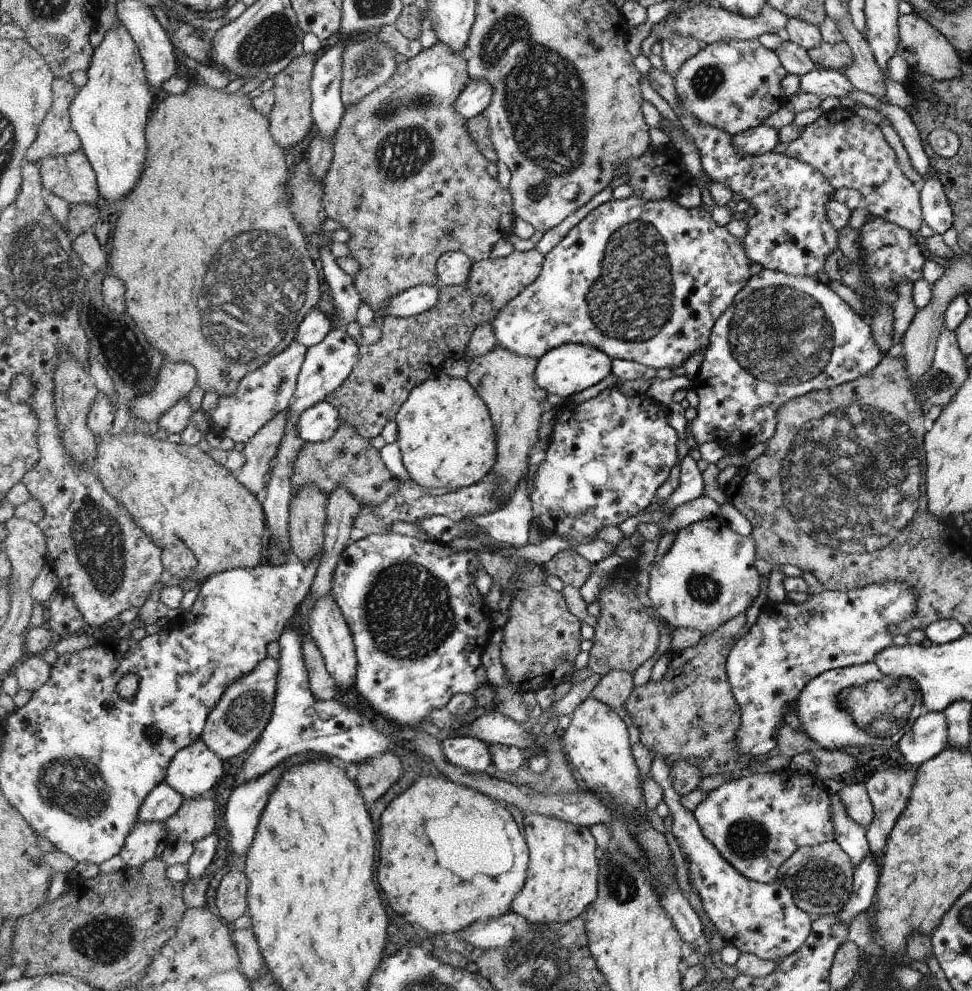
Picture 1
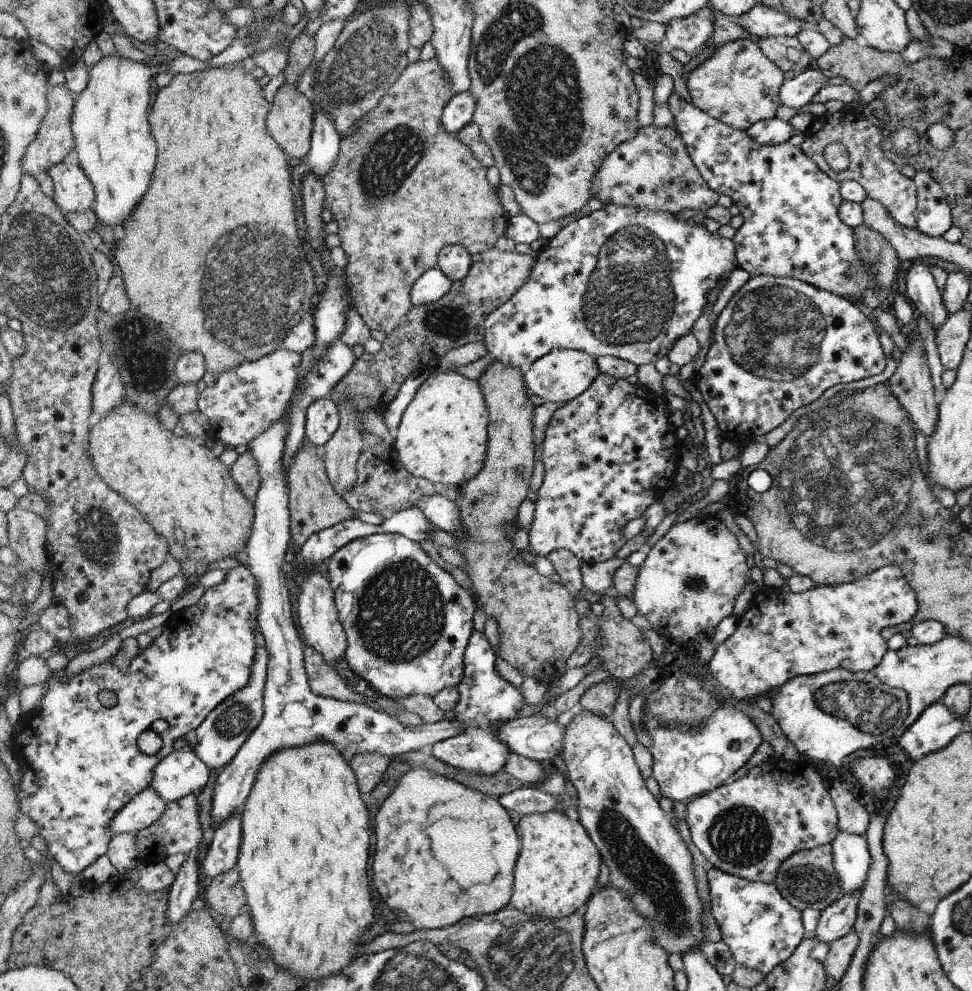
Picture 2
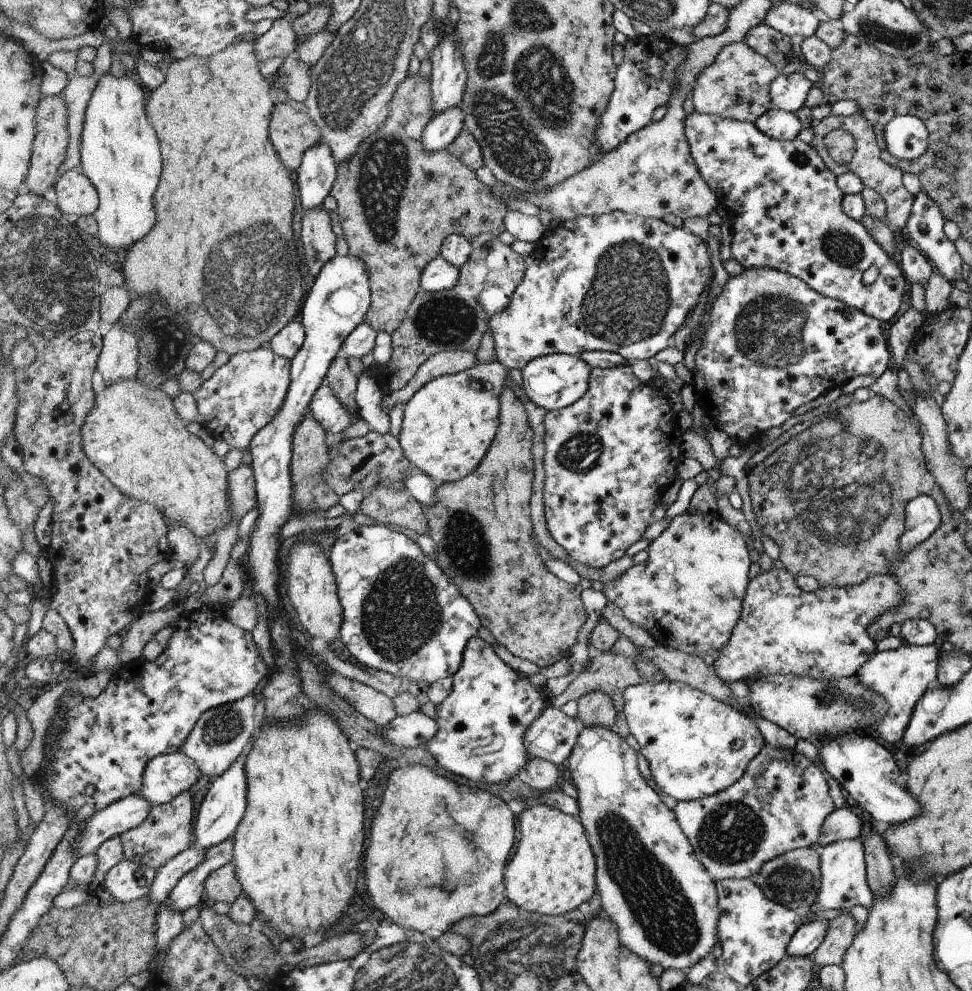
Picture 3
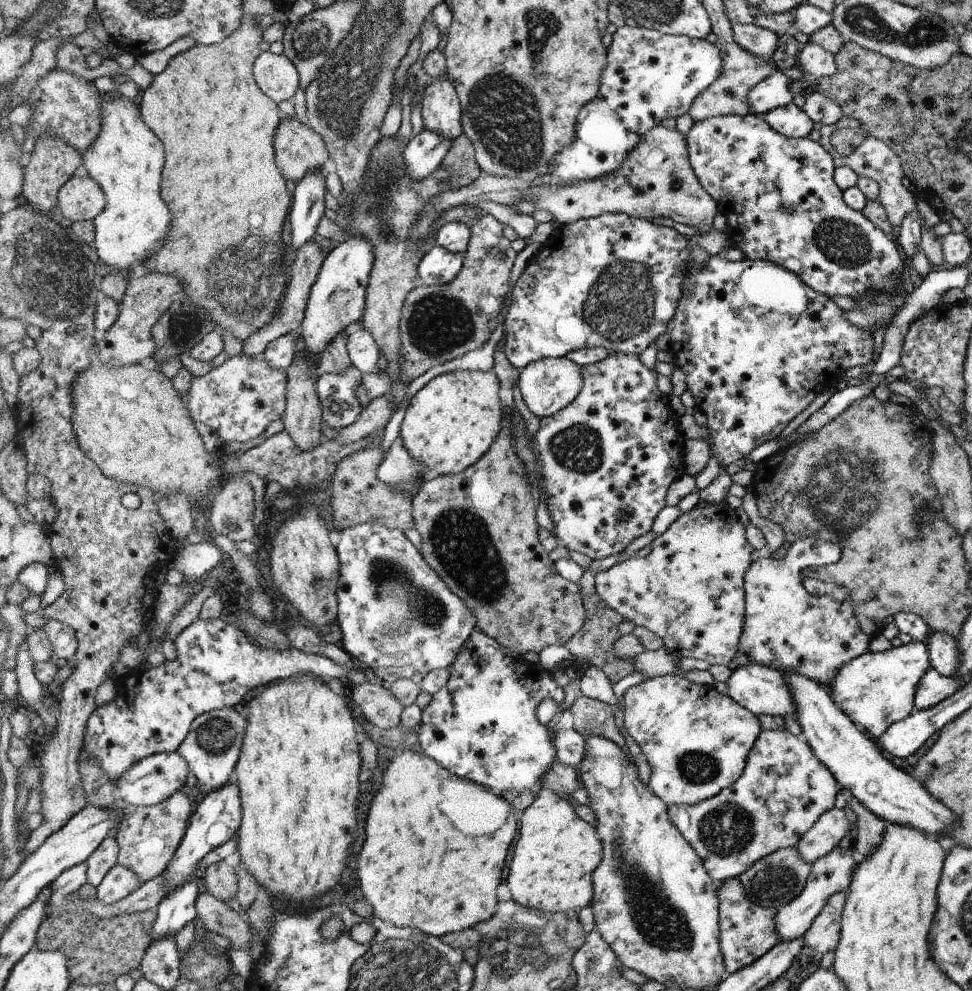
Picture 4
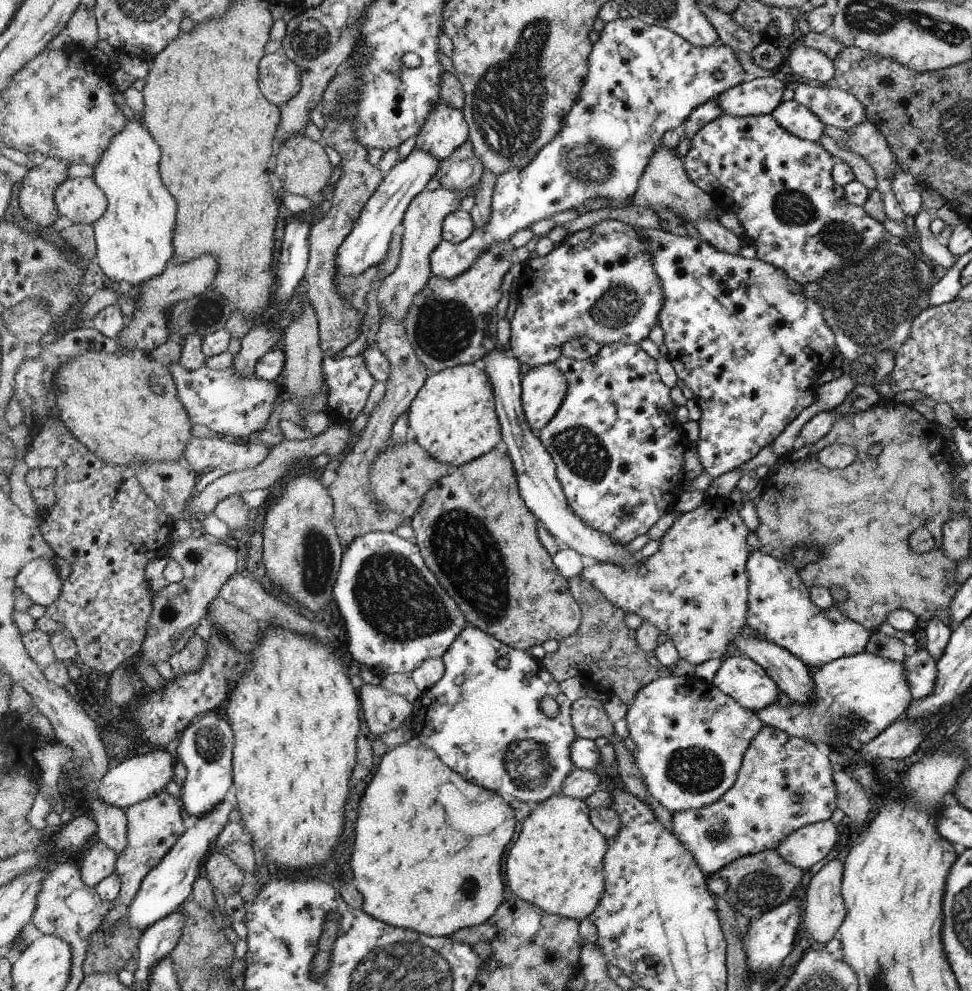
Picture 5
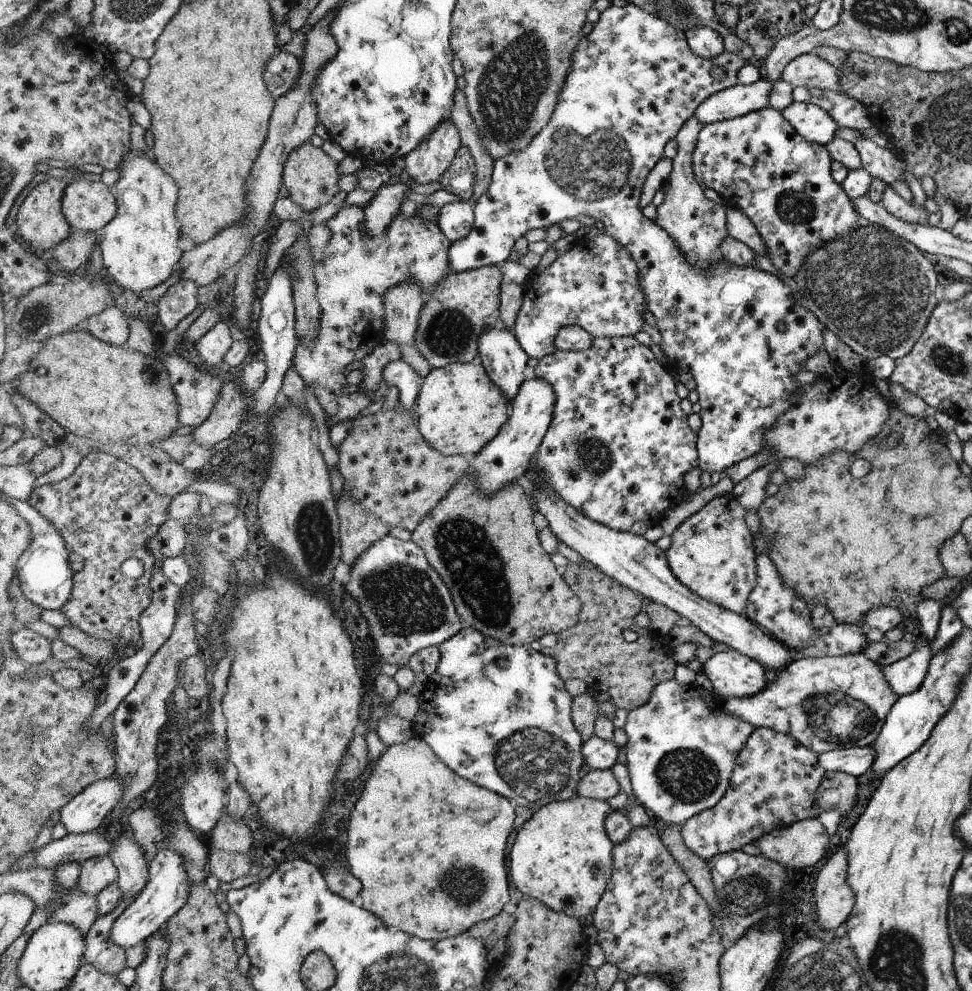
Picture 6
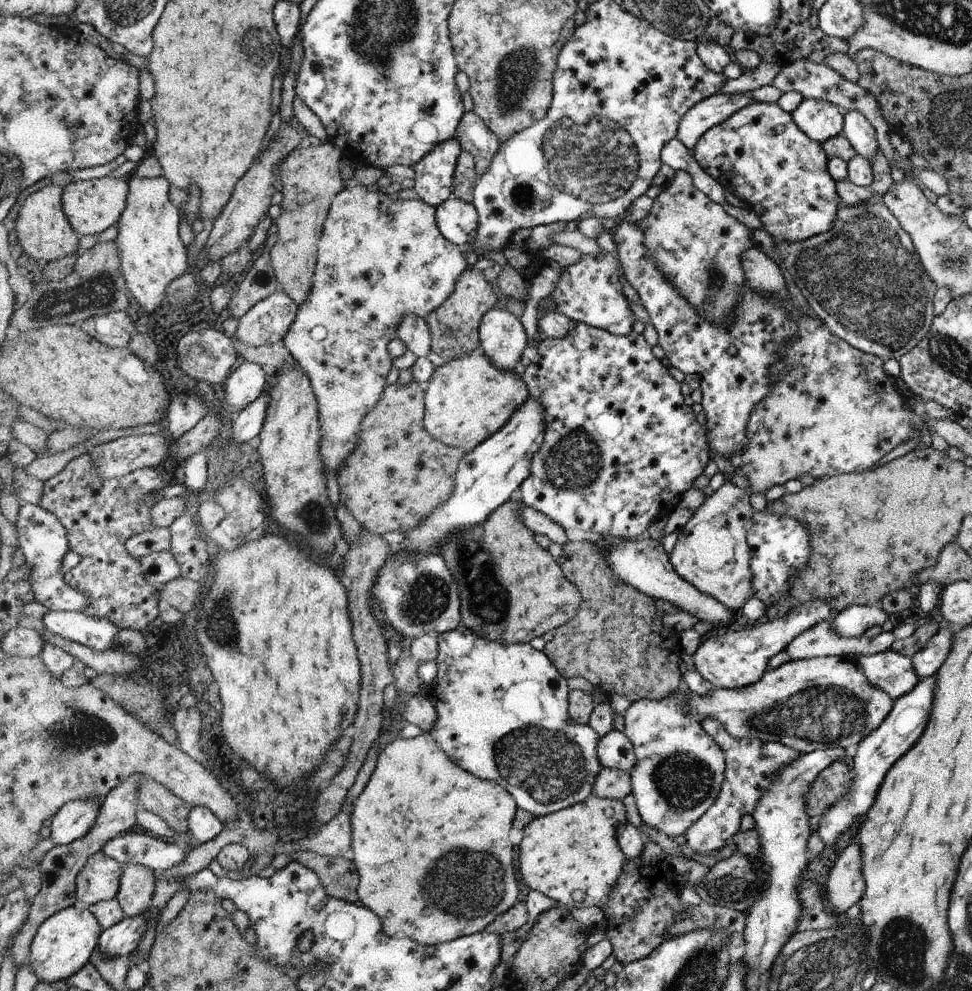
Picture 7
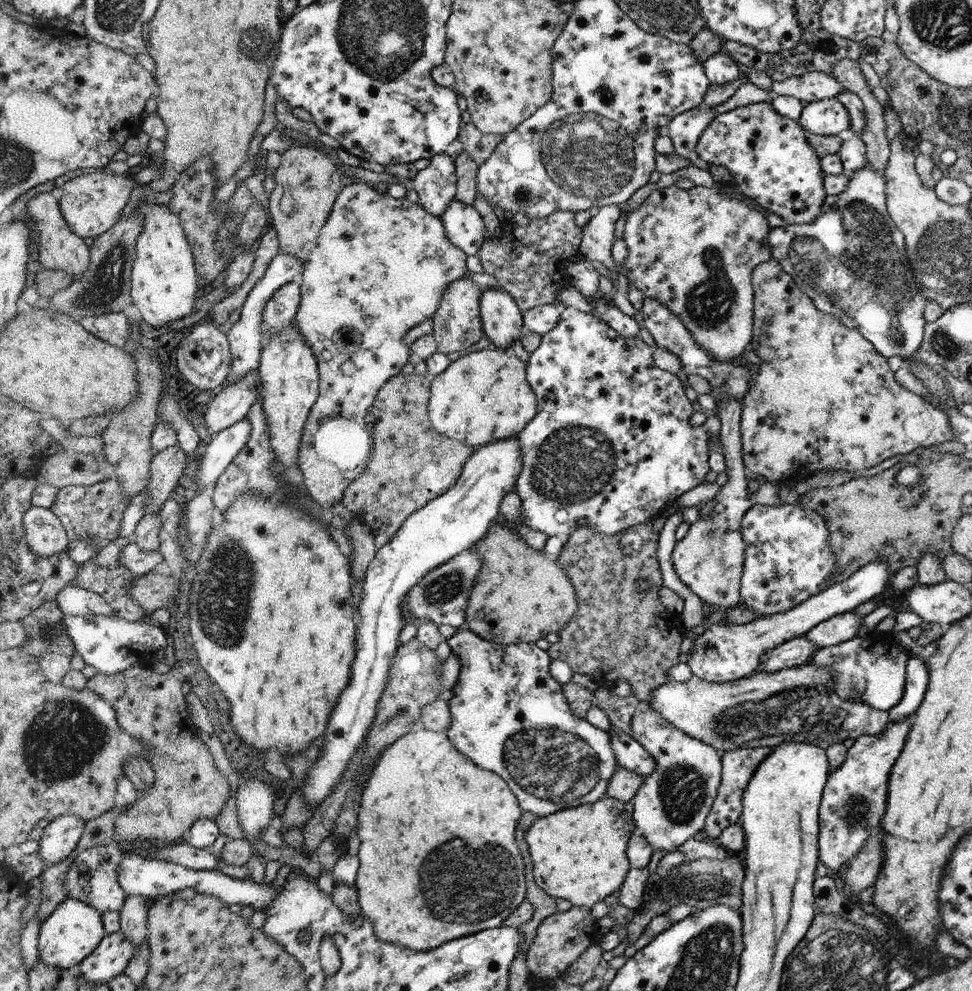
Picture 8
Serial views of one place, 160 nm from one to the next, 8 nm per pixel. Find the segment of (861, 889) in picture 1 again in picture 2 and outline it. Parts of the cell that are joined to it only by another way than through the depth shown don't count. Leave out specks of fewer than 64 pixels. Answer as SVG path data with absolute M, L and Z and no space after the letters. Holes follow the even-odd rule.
M861 892L856 896L841 896L833 905L821 912L816 930L811 934L814 938L830 944L834 940L843 938L853 930L857 923L858 902L861 901Z

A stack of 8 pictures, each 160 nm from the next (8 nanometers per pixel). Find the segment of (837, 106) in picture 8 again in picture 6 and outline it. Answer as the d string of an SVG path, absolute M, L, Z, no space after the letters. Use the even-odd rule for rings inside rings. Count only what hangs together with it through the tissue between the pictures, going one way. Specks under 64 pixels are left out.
M793 100L781 113L809 143L825 146L835 137L836 122L818 105Z

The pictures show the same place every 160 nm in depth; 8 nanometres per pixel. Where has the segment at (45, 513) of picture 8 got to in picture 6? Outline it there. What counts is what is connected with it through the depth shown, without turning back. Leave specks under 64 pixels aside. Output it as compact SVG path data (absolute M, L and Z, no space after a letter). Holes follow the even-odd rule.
M14 501L18 510L32 523L35 539L17 565L21 588L25 596L43 609L62 610L72 600L75 572L70 566L70 551L64 535L29 501Z

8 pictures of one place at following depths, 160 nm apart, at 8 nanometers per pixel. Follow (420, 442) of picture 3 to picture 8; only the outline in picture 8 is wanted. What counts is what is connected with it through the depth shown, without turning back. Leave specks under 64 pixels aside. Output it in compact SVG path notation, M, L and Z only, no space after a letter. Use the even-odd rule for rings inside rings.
M494 348L470 353L451 362L449 367L430 379L429 419L442 434L479 448L507 438L517 437L521 430L537 416L538 402L527 380L528 362L519 360L510 350Z

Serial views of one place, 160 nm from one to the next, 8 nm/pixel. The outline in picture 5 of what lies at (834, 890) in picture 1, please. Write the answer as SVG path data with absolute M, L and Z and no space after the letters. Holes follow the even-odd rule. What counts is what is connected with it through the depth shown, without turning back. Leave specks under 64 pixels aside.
M767 850L738 859L718 875L728 885L724 897L740 916L753 920L788 901L800 884L804 870L789 863L778 850Z

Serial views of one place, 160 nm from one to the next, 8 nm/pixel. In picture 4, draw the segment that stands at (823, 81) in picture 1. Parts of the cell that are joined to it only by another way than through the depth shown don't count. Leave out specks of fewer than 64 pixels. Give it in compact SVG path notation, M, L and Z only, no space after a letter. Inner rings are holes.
M779 69L759 82L749 92L749 104L754 114L766 114L769 110L792 103L795 96L790 91L791 82L792 79Z

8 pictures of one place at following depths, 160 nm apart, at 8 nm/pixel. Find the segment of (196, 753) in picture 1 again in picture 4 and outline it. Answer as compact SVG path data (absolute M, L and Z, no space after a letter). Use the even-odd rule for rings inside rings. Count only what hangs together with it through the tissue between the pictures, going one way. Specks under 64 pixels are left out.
M180 751L158 753L142 759L118 782L122 802L129 806L154 806L162 804L178 791L182 791L182 788L185 788L184 784L186 784L186 780L188 780L190 771L190 763L184 758L184 755Z

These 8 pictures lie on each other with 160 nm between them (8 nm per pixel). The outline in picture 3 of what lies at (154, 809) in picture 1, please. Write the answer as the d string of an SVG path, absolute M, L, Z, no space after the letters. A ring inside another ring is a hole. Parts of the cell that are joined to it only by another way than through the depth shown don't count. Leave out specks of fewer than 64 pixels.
M136 794L115 802L92 820L88 821L78 842L79 858L97 854L101 846L111 838L142 826L152 814L155 805L142 794Z

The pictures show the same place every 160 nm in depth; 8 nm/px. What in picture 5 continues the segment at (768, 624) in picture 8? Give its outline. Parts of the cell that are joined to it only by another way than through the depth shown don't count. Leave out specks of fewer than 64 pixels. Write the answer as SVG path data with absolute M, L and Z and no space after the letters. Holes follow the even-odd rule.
M737 653L722 660L712 684L755 713L778 703L781 692L765 667Z

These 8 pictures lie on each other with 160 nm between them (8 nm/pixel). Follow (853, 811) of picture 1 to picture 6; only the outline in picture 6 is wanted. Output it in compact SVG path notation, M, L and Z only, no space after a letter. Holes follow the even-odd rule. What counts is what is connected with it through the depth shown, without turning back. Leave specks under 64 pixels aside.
M814 817L773 830L753 844L760 847L762 856L783 864L786 868L791 869L791 872L794 872L797 868L814 866L816 862L820 862L824 858L824 854L830 847L831 836L828 834L828 827Z

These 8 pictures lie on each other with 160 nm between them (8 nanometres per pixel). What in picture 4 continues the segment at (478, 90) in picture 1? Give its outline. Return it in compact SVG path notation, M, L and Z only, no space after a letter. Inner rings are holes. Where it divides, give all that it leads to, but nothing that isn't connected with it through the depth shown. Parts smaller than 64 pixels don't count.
M426 128L410 138L404 152L410 177L420 180L440 167L453 146L453 140Z

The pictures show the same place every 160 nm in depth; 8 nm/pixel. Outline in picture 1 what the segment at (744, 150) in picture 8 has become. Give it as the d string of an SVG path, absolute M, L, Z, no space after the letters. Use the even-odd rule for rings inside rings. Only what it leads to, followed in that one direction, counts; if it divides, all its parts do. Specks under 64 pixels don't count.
M652 67L647 78L652 80L652 89L666 100L682 127L693 137L702 160L702 170L711 176L712 183L724 184L730 191L741 194L744 196L742 207L752 206L757 210L752 218L747 219L748 230L742 238L750 262L784 274L826 278L825 260L839 246L838 230L828 220L826 208L836 193L834 186L814 166L786 154L742 154L742 150L736 150L732 144L732 136L728 132L704 124L698 116L690 114L690 110L684 110L673 74Z

